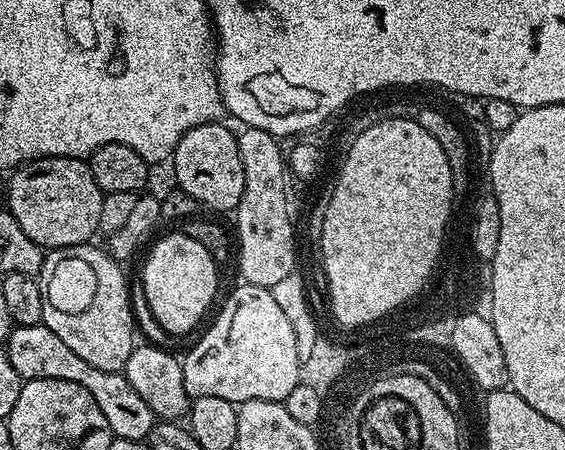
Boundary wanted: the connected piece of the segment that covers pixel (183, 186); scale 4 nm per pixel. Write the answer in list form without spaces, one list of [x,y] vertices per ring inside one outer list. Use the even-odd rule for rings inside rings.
[[[223,121],[207,122],[190,128],[190,132],[178,140],[170,159],[170,167],[176,173],[175,185],[201,207],[232,212],[242,200],[244,173],[242,156],[238,156],[236,134],[228,131],[224,125]]]

